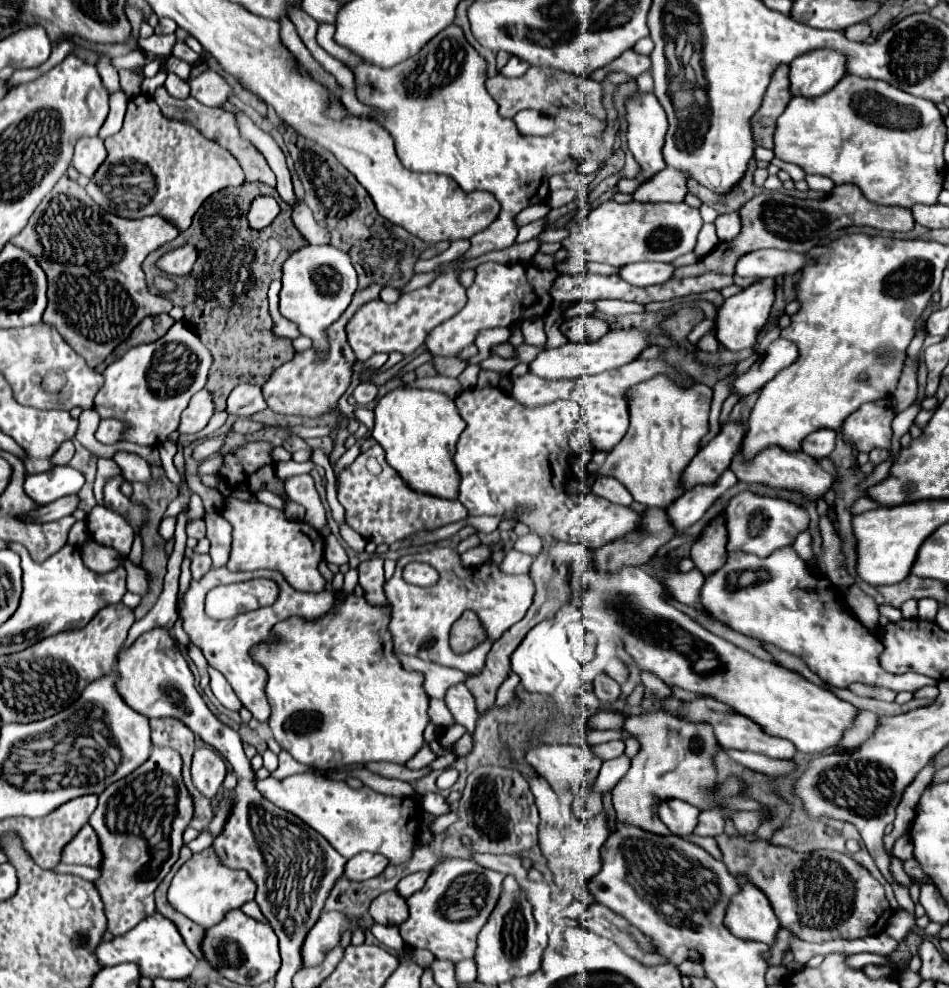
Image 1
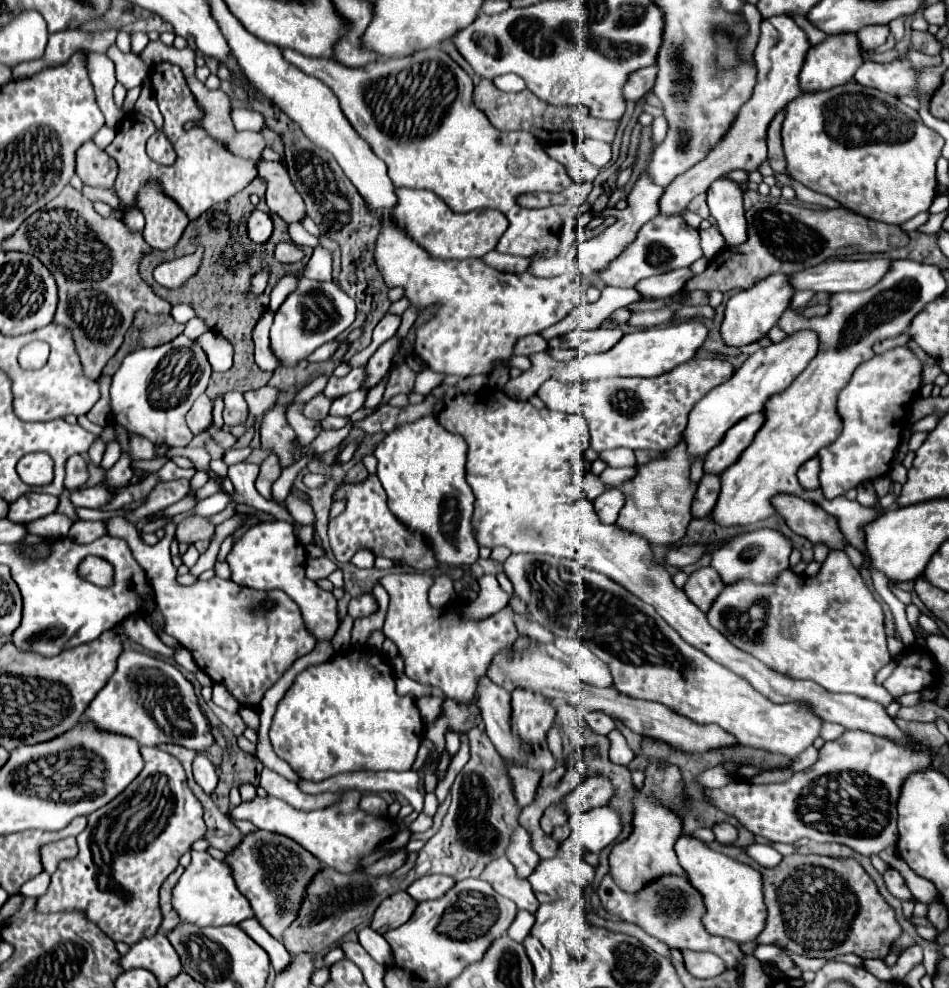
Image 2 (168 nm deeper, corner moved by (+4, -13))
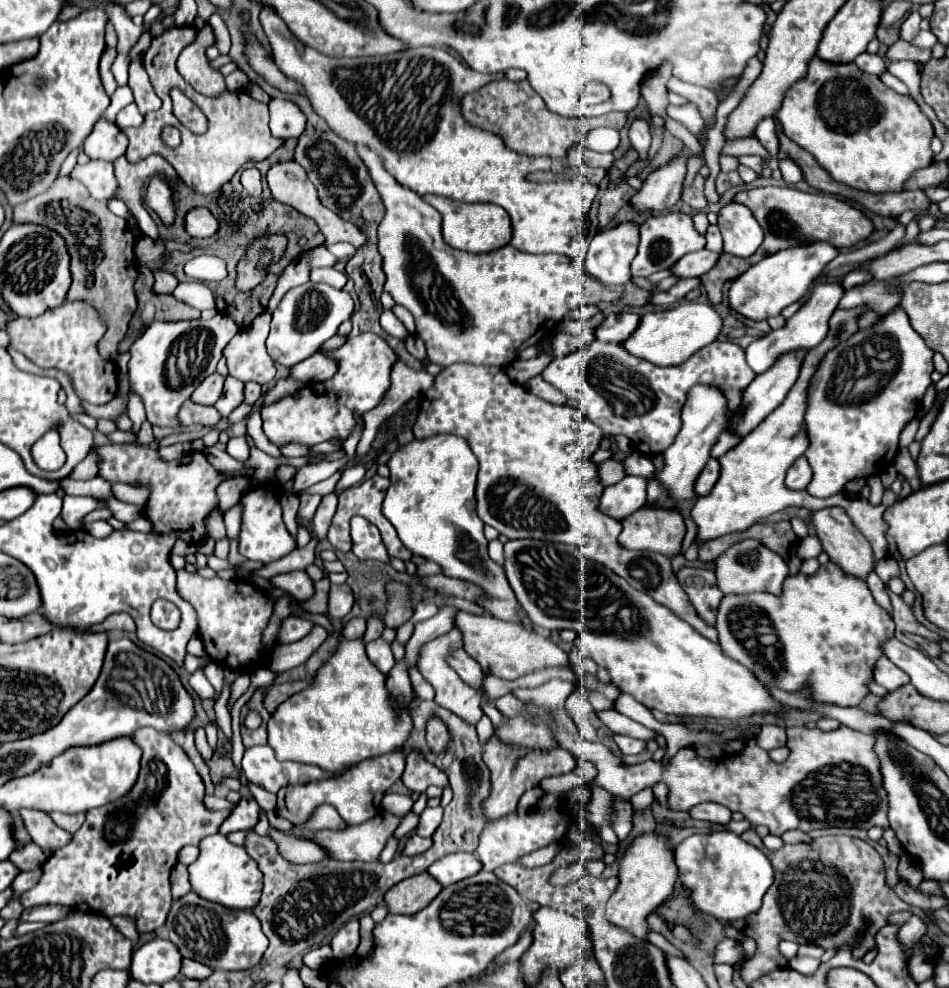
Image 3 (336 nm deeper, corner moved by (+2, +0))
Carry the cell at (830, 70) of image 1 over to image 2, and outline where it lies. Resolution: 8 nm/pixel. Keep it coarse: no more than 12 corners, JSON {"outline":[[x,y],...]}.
{"outline":[[856,32],[812,46],[800,72],[804,92],[852,80],[862,64]]}

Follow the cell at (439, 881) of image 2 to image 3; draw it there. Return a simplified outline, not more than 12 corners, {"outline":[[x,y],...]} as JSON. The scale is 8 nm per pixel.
{"outline":[[452,853],[428,867],[442,885],[454,885],[482,867],[472,853]]}

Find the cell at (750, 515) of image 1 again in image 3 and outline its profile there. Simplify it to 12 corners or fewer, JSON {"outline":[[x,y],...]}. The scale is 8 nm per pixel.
{"outline":[[758,539],[716,559],[722,593],[780,593],[786,561]]}

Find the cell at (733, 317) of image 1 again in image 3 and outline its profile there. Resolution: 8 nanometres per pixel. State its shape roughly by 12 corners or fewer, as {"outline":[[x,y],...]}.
{"outline":[[836,247],[778,251],[732,281],[732,311],[752,321],[804,297]]}

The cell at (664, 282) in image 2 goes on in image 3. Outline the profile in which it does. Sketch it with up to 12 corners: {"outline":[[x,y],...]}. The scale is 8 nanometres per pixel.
{"outline":[[688,253],[670,267],[678,279],[700,277],[712,269],[720,253]]}

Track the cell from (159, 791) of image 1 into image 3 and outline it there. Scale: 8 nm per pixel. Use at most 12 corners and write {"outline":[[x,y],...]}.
{"outline":[[170,735],[132,739],[142,769],[90,809],[22,893],[164,925],[170,869],[230,811]]}

